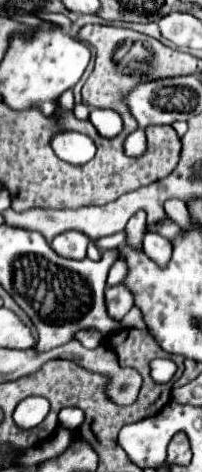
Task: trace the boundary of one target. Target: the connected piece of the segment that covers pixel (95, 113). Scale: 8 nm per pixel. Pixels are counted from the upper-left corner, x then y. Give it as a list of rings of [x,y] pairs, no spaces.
[[[94,108],[90,110],[90,122],[98,130],[98,134],[104,138],[114,138],[122,132],[122,118],[114,110]]]

